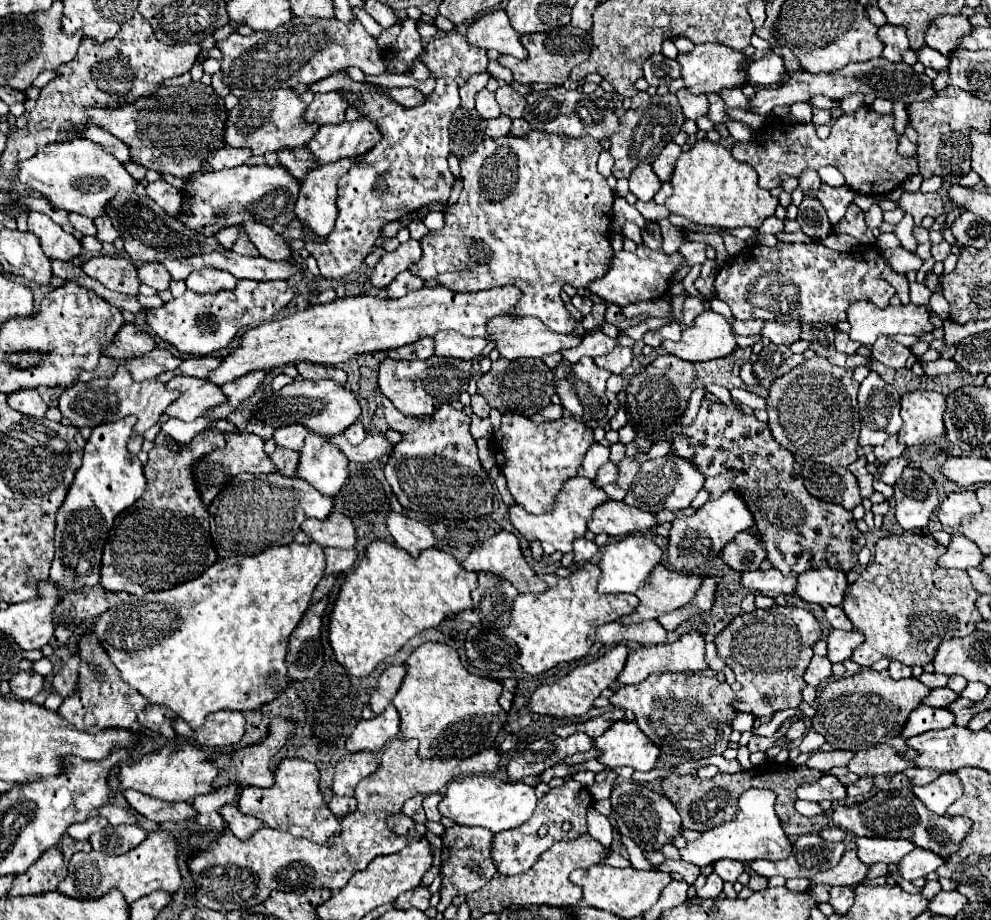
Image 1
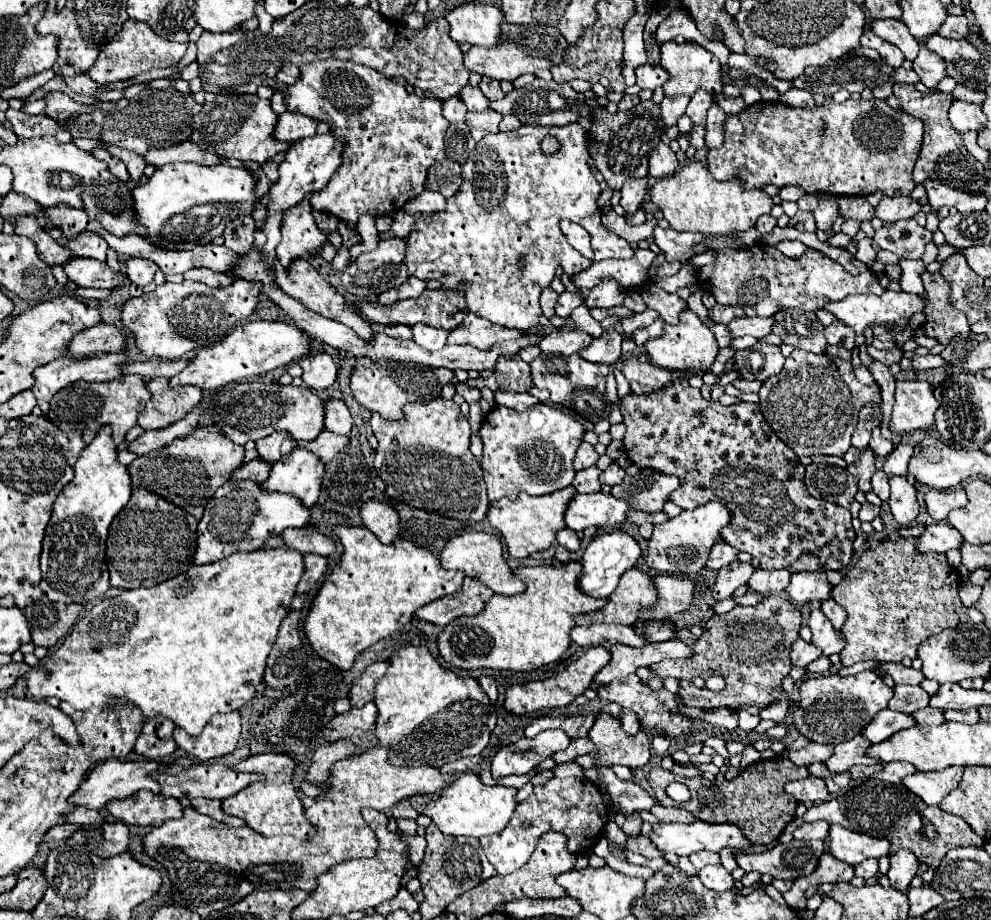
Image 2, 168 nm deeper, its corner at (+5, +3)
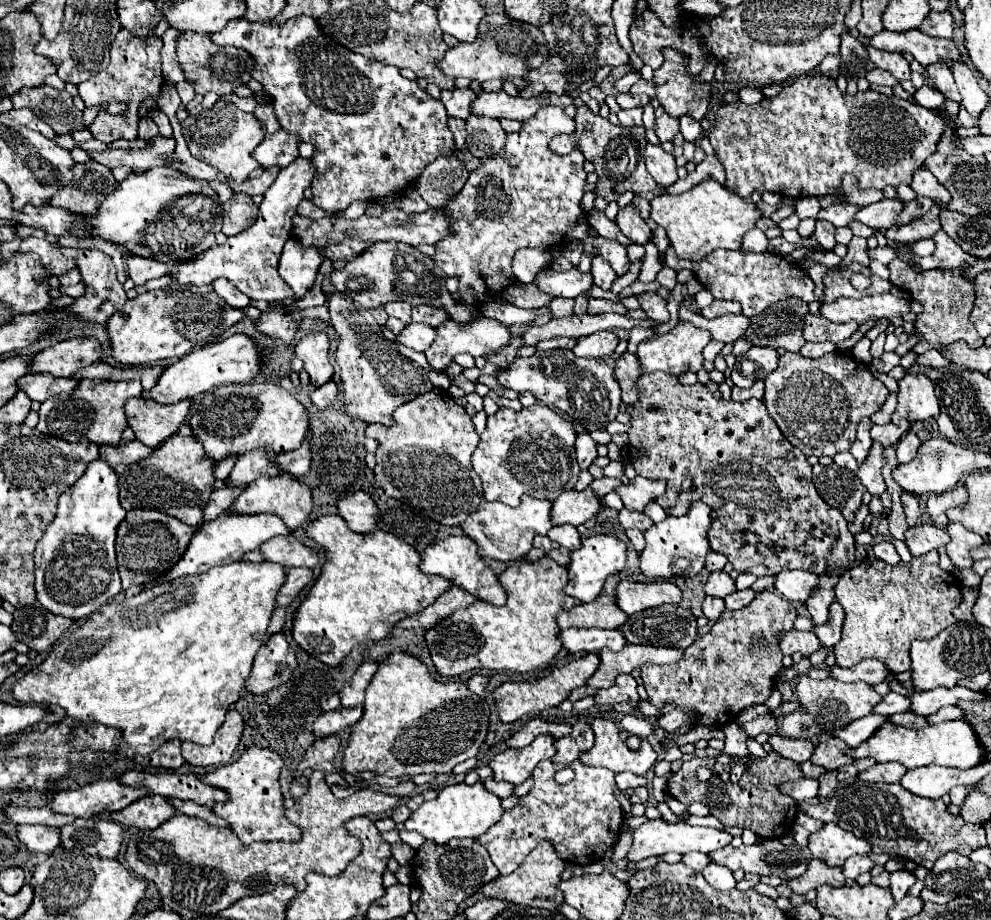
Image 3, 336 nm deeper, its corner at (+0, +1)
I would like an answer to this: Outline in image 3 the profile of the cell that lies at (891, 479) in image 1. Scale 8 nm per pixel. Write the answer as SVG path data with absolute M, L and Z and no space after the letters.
M908 432L908 434L898 442L898 450L896 450L896 454L898 454L898 462L900 462L900 464L908 464L908 462L912 462L914 456L916 456L918 446L920 446L918 436L916 436L914 432Z

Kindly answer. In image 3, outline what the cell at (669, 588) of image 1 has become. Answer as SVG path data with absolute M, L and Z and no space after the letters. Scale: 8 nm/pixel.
M612 575L610 580L606 580L606 590L598 600L590 604L580 604L570 610L560 612L558 616L558 626L562 630L566 628L620 628L626 620L628 614L624 614L618 604L616 604L616 586L620 584L620 576Z

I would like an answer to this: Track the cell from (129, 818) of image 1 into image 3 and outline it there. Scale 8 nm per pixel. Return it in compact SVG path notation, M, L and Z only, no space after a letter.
M8 808L8 818L16 824L46 824L46 826L66 826L72 824L76 820L76 816L66 816L66 814L58 814L54 810L46 808Z

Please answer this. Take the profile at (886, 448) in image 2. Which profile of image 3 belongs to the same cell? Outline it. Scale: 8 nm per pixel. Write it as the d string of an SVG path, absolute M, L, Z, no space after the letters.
M902 420L902 424L892 424L892 422L888 422L888 424L882 424L882 426L874 426L872 428L872 438L876 440L876 442L880 442L882 444L882 448L888 448L888 446L892 446L900 436L902 436L902 432L906 432L910 428L910 424L906 424L906 420Z

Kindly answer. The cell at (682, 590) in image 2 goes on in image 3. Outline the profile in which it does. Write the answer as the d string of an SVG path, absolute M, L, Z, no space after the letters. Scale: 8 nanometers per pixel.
M622 580L616 588L618 606L626 614L636 614L662 604L678 604L682 590L674 582L630 582Z

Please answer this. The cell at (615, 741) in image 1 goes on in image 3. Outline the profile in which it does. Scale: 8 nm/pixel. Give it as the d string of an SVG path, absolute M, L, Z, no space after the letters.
M596 718L592 722L596 734L594 748L580 756L580 762L586 766L600 766L612 772L632 772L644 776L654 764L658 754L648 740L642 740L638 750L630 750L628 744L620 738L620 728L608 718Z

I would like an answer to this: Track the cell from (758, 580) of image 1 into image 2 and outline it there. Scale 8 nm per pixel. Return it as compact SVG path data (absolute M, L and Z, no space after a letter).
M733 562L729 566L723 566L719 572L717 572L717 580L715 580L715 586L711 590L713 598L715 600L725 600L725 598L731 598L731 594L741 586L741 584L747 584L751 574L755 572L755 568L749 564L749 562Z

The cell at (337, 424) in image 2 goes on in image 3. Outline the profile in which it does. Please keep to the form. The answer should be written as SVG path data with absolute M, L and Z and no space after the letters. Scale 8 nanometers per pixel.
M326 382L322 388L316 388L314 392L312 392L312 402L316 404L316 408L320 408L320 410L324 410L324 408L328 408L328 406L332 406L334 402L336 402L336 396L338 396L338 388L336 388L336 382Z

